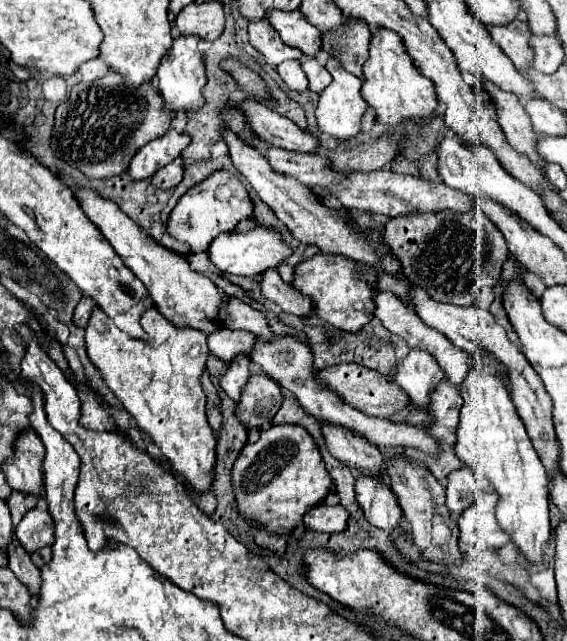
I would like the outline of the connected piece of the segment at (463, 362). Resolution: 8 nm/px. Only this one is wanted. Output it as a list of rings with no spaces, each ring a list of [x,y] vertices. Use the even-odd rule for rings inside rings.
[[[379,292],[379,294],[373,296],[373,302],[375,302],[375,318],[377,318],[377,320],[383,320],[383,326],[385,326],[391,334],[403,338],[409,348],[421,348],[421,350],[429,352],[429,354],[437,360],[437,364],[441,366],[441,370],[445,372],[447,380],[449,380],[453,386],[461,388],[461,384],[465,382],[465,378],[469,376],[469,372],[471,372],[471,368],[473,368],[473,360],[475,360],[475,358],[473,358],[471,354],[467,354],[465,350],[459,350],[457,346],[451,346],[451,340],[447,340],[445,334],[437,332],[435,328],[429,328],[429,326],[427,326],[413,310],[409,310],[407,304],[403,304],[403,300],[399,300],[397,296],[391,296],[389,292]]]

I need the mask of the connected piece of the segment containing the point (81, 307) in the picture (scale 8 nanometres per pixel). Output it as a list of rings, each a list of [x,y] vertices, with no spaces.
[[[82,298],[75,308],[73,322],[77,327],[86,328],[92,310],[96,307],[92,299]]]

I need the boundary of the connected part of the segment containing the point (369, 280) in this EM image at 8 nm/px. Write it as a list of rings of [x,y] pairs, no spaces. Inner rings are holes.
[[[317,254],[311,260],[303,260],[301,264],[295,266],[293,286],[301,294],[305,294],[313,300],[315,316],[323,318],[327,326],[341,330],[341,332],[357,334],[373,318],[371,296],[375,294],[375,290],[373,290],[375,280],[377,278],[375,278],[373,272],[361,268],[359,264],[355,264],[355,262],[351,262],[343,256]]]

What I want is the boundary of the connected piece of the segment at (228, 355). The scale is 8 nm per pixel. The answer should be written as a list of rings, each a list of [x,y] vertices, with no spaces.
[[[217,330],[215,334],[207,336],[209,352],[223,360],[223,362],[233,362],[237,356],[251,356],[255,348],[255,336],[239,330]]]

